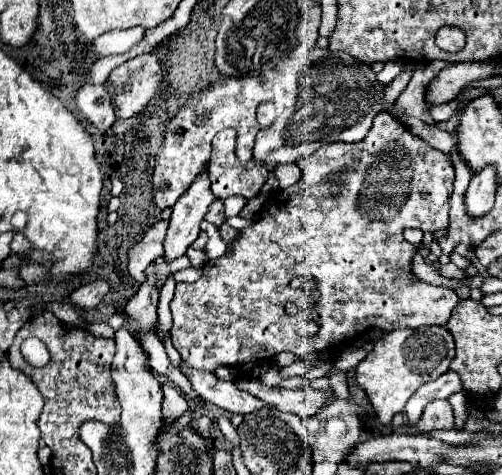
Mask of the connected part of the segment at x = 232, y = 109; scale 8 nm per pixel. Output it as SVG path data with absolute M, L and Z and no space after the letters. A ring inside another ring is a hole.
M303 24L298 33L298 44L292 54L296 57L285 57L278 62L277 70L268 70L266 74L260 76L248 76L248 78L220 78L218 82L214 82L212 86L208 86L206 90L194 92L186 104L178 110L178 114L166 124L166 134L164 134L164 144L156 154L156 166L152 172L152 202L160 208L172 208L176 204L176 198L180 198L188 186L196 180L196 176L200 176L208 164L208 156L210 156L210 142L212 138L224 130L224 128L234 128L238 134L236 140L236 156L238 160L246 162L252 158L252 146L254 146L254 138L260 130L260 124L256 122L256 108L262 102L272 102L281 100L282 112L286 106L288 96L292 96L292 100L296 98L296 86L300 74L304 72L304 68L308 66L306 54L314 49L316 40L319 37L320 24ZM288 66L296 66L296 74L288 74Z

